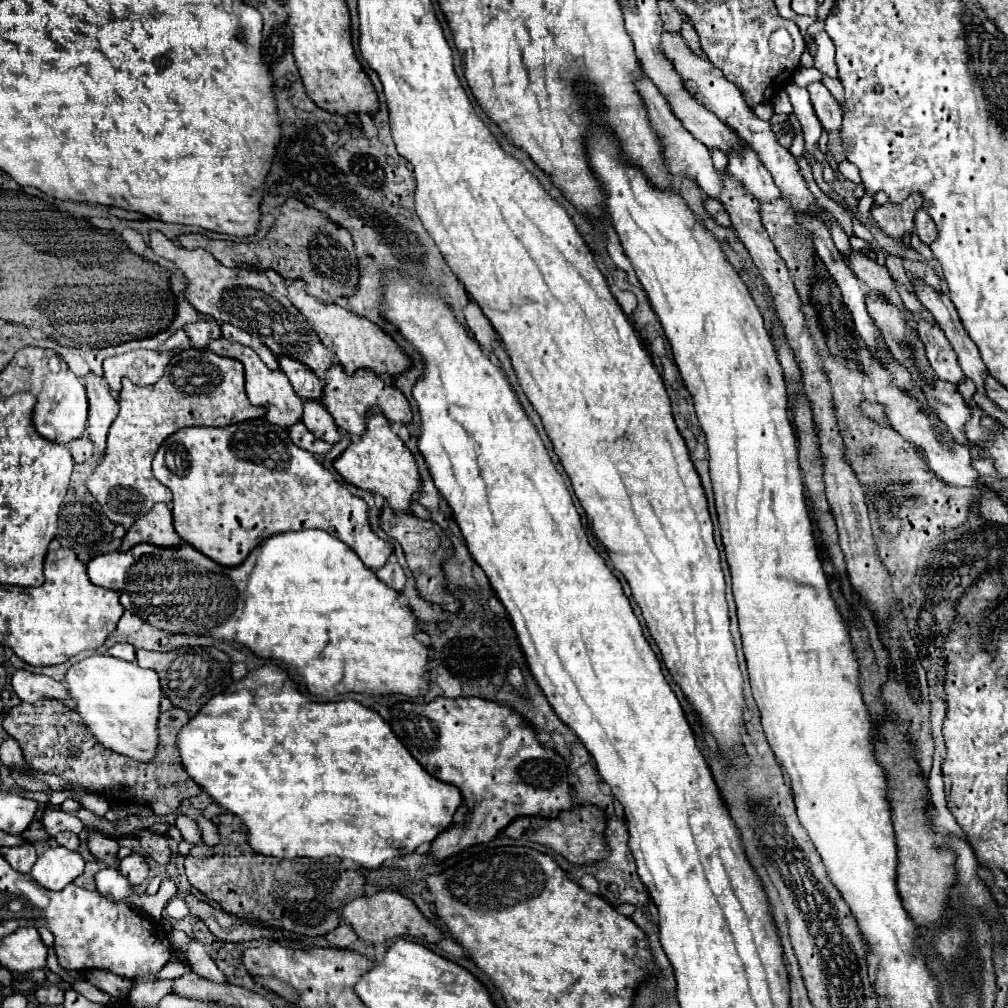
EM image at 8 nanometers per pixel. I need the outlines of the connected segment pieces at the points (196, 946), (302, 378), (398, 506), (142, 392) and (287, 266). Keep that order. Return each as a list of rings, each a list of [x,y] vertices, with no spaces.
[[[191,938],[189,942],[189,950],[187,950],[187,958],[189,958],[189,964],[191,964],[191,970],[203,978],[209,978],[213,982],[225,982],[225,976],[223,972],[215,966],[215,962],[209,958],[207,950],[205,950],[205,944]]]
[[[277,356],[279,368],[285,372],[285,376],[289,378],[295,394],[303,400],[319,400],[321,392],[323,392],[323,380],[315,376],[315,372],[301,364],[299,360],[293,360],[289,356]]]
[[[369,414],[365,418],[365,432],[359,440],[351,442],[345,452],[333,462],[335,470],[343,476],[345,482],[355,484],[363,490],[381,494],[393,512],[405,512],[409,508],[409,502],[413,500],[413,494],[421,488],[419,472],[415,458],[405,448],[401,438],[391,430],[389,420],[383,414]]]
[[[195,348],[175,354],[169,362],[167,374],[153,386],[141,388],[141,386],[135,386],[131,380],[123,380],[119,406],[121,406],[119,416],[115,418],[115,422],[109,428],[107,450],[105,450],[101,462],[97,464],[95,472],[87,478],[87,490],[101,504],[105,516],[113,524],[121,524],[125,528],[129,528],[137,518],[147,514],[153,508],[153,504],[157,504],[157,502],[167,504],[171,500],[171,492],[159,480],[155,480],[155,476],[151,472],[151,460],[153,460],[157,448],[161,446],[161,442],[169,434],[173,434],[185,426],[229,426],[235,422],[261,418],[265,414],[265,408],[253,406],[247,400],[245,380],[243,380],[243,364],[239,360],[223,358],[209,350],[195,350]]]
[[[287,198],[281,206],[279,218],[263,240],[239,244],[231,240],[213,240],[213,258],[229,268],[271,268],[283,278],[301,278],[307,282],[307,292],[323,302],[353,294],[359,274],[353,240],[347,230],[333,224],[325,214],[305,206],[297,198]]]

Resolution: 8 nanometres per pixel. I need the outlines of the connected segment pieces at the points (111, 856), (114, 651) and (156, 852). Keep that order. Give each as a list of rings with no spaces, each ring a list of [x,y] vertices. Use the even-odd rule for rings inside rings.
[[[89,832],[89,850],[95,858],[103,860],[107,866],[113,866],[117,860],[117,842],[113,838],[103,836],[101,832]]]
[[[115,644],[107,650],[107,654],[115,656],[115,658],[121,658],[121,660],[127,660],[127,662],[135,660],[135,648],[131,644]]]
[[[139,830],[137,834],[137,840],[139,840],[139,846],[159,864],[169,864],[171,862],[171,850],[165,842],[165,838],[161,834],[153,834],[149,830]]]

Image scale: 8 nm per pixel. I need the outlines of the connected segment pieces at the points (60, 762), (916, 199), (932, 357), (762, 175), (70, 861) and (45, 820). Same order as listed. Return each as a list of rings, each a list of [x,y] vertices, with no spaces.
[[[43,698],[35,704],[19,702],[3,720],[3,728],[13,736],[23,750],[23,760],[29,770],[11,770],[11,778],[25,790],[51,794],[53,790],[39,776],[53,774],[65,782],[79,784],[89,794],[111,796],[119,806],[149,806],[155,816],[173,814],[181,800],[197,796],[201,788],[187,776],[181,766],[181,758],[175,746],[175,736],[189,720],[189,714],[181,708],[171,708],[159,716],[159,748],[149,762],[137,762],[129,756],[103,748],[83,726],[75,712],[71,712],[63,700]]]
[[[913,192],[901,206],[873,206],[871,216],[875,224],[893,240],[901,242],[905,234],[911,234],[913,230],[913,214],[921,206],[923,196],[919,192]]]
[[[915,316],[913,318],[917,320],[919,324],[919,338],[921,342],[925,344],[925,350],[927,350],[927,358],[929,358],[929,364],[931,368],[935,370],[935,374],[945,380],[945,382],[951,382],[951,384],[959,384],[963,380],[963,372],[959,368],[959,362],[957,362],[957,354],[955,350],[951,348],[949,340],[945,338],[945,334],[939,330],[939,328],[933,328],[929,322],[925,322],[923,318]]]
[[[745,146],[743,154],[729,154],[727,172],[745,188],[745,192],[753,194],[759,202],[775,202],[781,198],[781,192],[775,186],[771,174],[749,146]]]
[[[63,846],[49,848],[41,854],[31,870],[31,878],[47,890],[63,890],[71,884],[85,868],[79,852],[71,852]]]
[[[61,810],[45,812],[43,818],[41,818],[41,824],[51,836],[55,836],[55,834],[59,834],[63,830],[73,832],[73,834],[79,834],[83,830],[83,822],[75,814],[65,814]]]

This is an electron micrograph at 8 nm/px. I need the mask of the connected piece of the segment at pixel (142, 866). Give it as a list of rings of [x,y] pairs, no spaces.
[[[129,854],[127,858],[123,858],[119,862],[119,872],[121,872],[121,876],[125,876],[131,882],[131,886],[137,886],[147,878],[149,864],[145,862],[145,858],[141,854]]]

